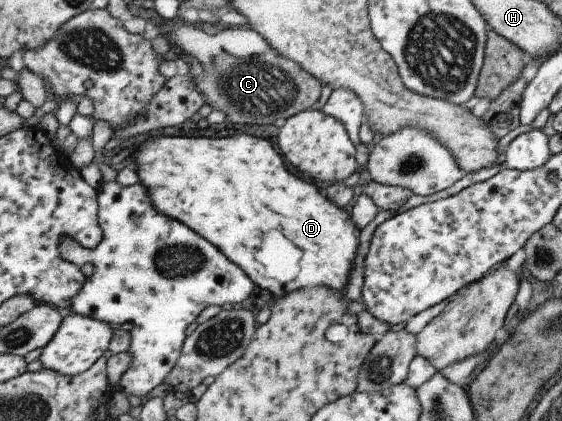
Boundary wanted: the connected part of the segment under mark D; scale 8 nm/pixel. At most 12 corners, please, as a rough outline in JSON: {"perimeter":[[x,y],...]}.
{"perimeter":[[148,136],[157,212],[274,298],[344,293],[359,231],[266,139]]}

